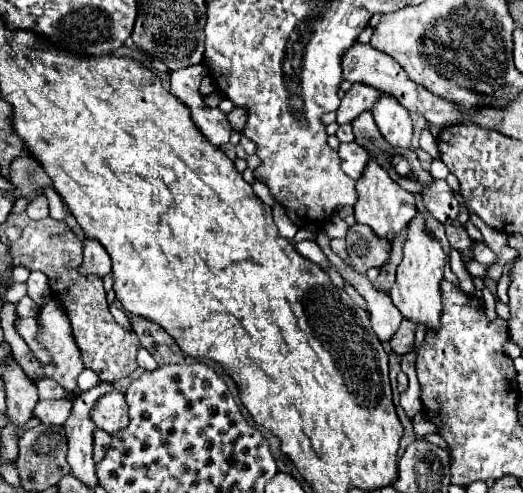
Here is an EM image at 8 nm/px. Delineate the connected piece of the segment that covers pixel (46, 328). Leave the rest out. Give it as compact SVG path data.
M51 299L39 315L43 329L37 333L37 339L53 357L53 365L45 365L45 377L59 381L67 391L73 391L77 389L77 377L83 371L83 361L79 347L73 341L69 319L55 299Z

